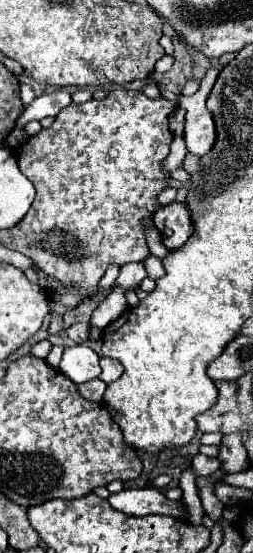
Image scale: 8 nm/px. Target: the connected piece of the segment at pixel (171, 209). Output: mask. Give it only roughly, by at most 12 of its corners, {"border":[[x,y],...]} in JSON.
{"border":[[187,204],[161,206],[153,222],[169,250],[195,232]]}

